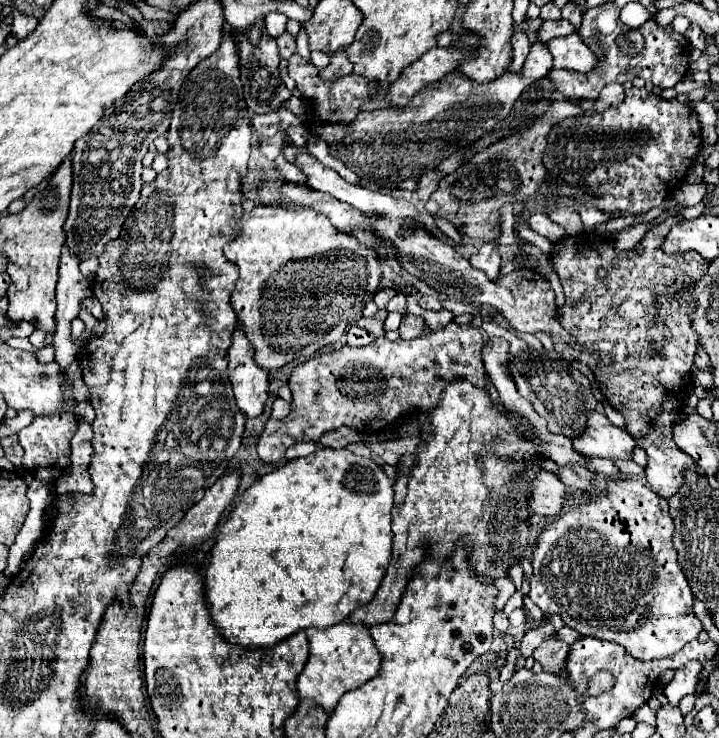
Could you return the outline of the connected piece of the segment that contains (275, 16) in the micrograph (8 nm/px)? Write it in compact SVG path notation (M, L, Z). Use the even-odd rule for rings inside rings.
M268 13L268 15L266 15L266 33L268 33L272 39L278 39L278 37L284 33L286 21L288 21L288 17L282 15L282 13Z

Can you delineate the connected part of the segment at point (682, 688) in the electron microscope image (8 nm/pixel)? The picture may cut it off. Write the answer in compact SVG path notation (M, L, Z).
M690 661L682 669L678 669L674 679L664 689L664 695L668 697L668 703L678 705L682 701L682 697L692 695L692 691L696 691L698 675L700 675L700 663L696 663L696 661Z

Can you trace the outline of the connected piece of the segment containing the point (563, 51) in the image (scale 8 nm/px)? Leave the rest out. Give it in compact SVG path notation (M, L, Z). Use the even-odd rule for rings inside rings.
M572 33L568 37L550 39L546 43L550 55L554 57L554 69L568 69L578 73L588 73L596 67L596 55L588 51L584 41L578 33Z

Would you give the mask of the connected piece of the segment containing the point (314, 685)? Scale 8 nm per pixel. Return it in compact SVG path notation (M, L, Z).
M342 621L324 631L308 629L306 637L310 643L310 657L308 657L304 671L298 675L298 681L296 681L298 693L302 699L304 697L314 699L328 713L332 713L338 699L346 691L358 689L368 679L372 679L376 675L376 671L380 669L380 653L376 649L369 631L364 631L362 623Z

